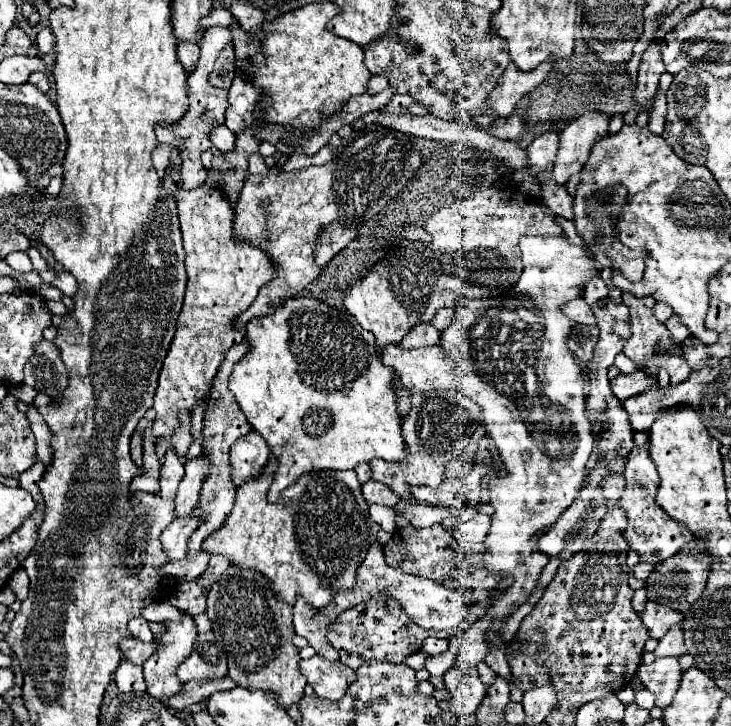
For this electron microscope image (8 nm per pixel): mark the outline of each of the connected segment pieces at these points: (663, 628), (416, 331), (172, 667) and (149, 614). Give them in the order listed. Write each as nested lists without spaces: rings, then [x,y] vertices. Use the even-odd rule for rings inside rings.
[[[646,601],[646,607],[640,613],[640,619],[642,619],[644,627],[648,629],[650,637],[660,639],[672,625],[676,625],[676,623],[682,621],[682,613],[672,611],[670,607],[664,607],[660,603]]]
[[[418,323],[408,331],[408,335],[400,341],[404,349],[410,347],[426,347],[426,345],[438,345],[440,341],[440,331],[432,323]]]
[[[190,615],[180,623],[164,623],[166,633],[158,639],[164,647],[144,661],[144,677],[148,693],[156,699],[170,699],[182,691],[184,683],[176,677],[176,665],[184,661],[194,647],[196,625]]]
[[[158,603],[148,605],[146,609],[142,609],[142,617],[144,617],[146,621],[164,623],[164,621],[172,619],[172,605],[168,605],[168,603],[164,603],[164,605],[158,605]]]

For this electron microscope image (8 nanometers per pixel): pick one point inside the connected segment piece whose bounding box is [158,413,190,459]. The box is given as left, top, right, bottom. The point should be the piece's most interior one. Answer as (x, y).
(180, 440)

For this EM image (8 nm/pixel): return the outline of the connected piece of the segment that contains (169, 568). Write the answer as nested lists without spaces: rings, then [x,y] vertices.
[[[200,551],[200,555],[192,555],[192,559],[180,559],[180,561],[170,561],[168,565],[162,567],[164,577],[174,577],[176,581],[192,581],[202,575],[202,571],[208,565],[208,551]]]

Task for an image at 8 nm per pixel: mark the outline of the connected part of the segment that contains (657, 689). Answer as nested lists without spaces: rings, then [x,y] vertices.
[[[662,657],[650,665],[642,663],[636,675],[642,679],[646,689],[652,689],[652,693],[656,695],[656,707],[664,709],[668,707],[668,703],[672,703],[672,697],[678,689],[680,671],[682,669],[676,657]]]

